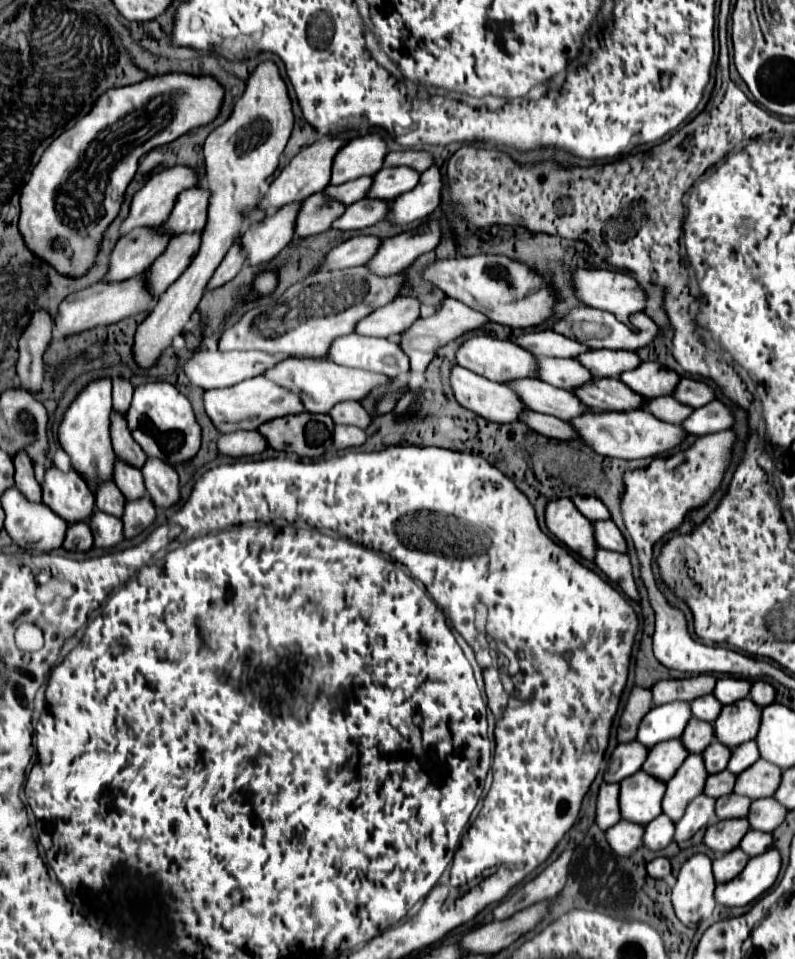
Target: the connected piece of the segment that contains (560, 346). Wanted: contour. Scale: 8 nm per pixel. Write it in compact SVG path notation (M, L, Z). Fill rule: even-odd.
M532 330L522 336L518 336L516 344L530 350L534 356L546 356L546 358L576 358L584 352L590 352L592 348L570 340L554 330Z

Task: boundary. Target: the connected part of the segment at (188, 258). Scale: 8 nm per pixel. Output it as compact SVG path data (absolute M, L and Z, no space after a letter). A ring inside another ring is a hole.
M188 232L188 234L176 234L172 236L166 252L156 258L156 262L150 266L148 284L154 292L154 300L172 284L178 280L178 276L188 268L196 252L200 250L202 232Z

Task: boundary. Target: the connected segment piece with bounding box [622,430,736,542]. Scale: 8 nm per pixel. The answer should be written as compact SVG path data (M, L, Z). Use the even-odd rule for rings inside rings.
M734 430L708 434L698 438L696 444L686 452L654 458L648 468L626 472L626 498L622 502L622 512L632 542L658 542L668 532L678 530L690 510L706 506L720 488L722 478L732 462L734 442Z

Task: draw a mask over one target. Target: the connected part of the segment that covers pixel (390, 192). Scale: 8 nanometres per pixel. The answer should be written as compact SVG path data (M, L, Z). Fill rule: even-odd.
M400 166L400 168L382 168L374 176L374 184L368 192L368 198L382 198L382 200L394 200L396 196L412 190L416 182L420 180L420 174L412 168Z

